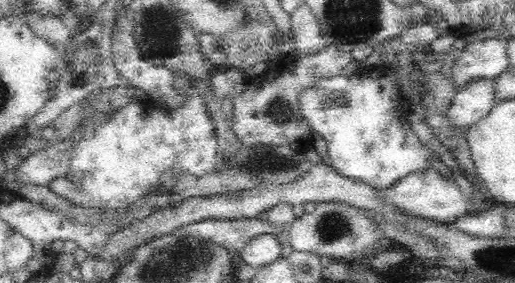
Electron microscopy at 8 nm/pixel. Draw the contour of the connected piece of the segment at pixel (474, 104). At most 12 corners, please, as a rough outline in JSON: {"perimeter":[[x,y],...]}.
{"perimeter":[[489,81],[457,90],[447,117],[466,131],[496,103]]}

